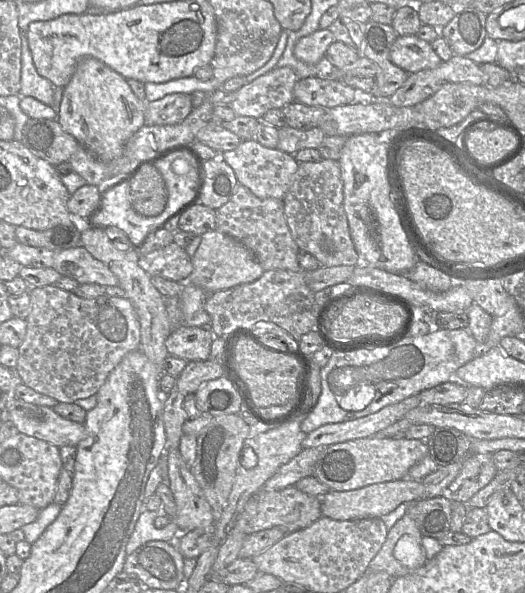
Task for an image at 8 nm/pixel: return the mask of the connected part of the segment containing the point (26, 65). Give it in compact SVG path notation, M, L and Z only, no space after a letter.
M20 30L21 41L21 96L30 96L44 104L52 106L54 96L54 86L46 78L40 76L34 66L32 56L28 46L26 31Z

